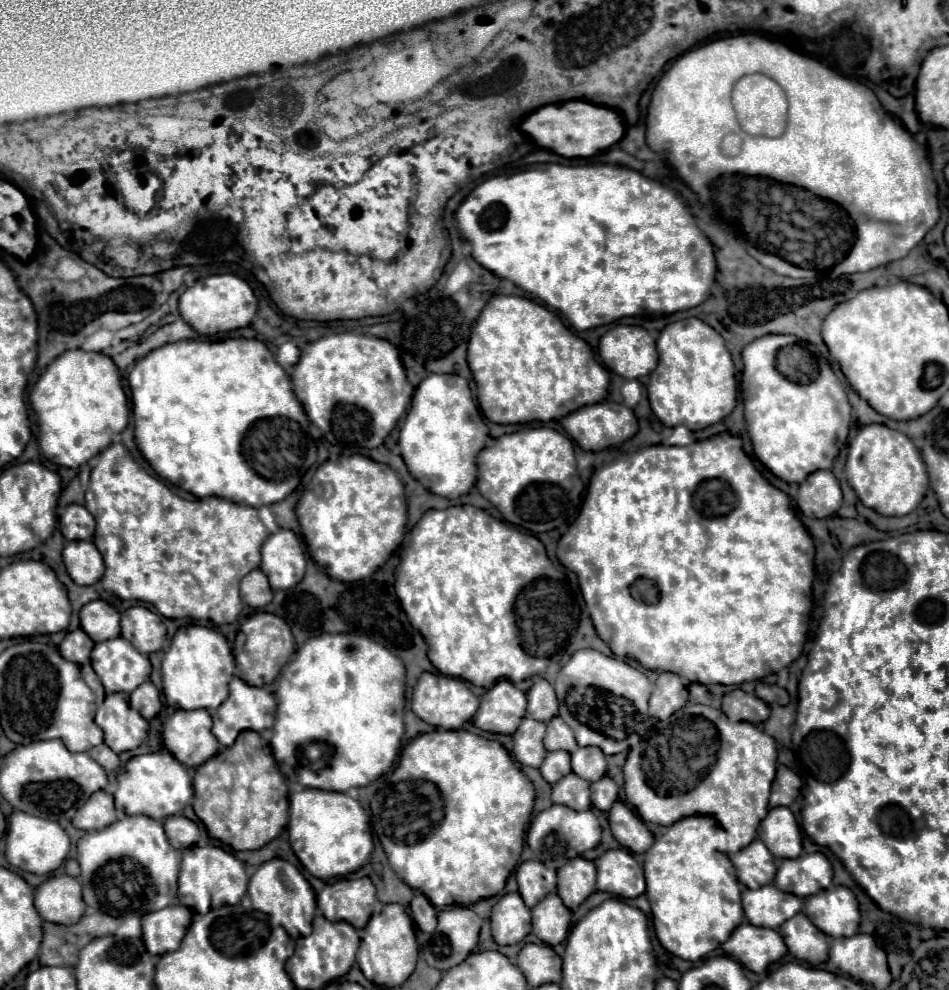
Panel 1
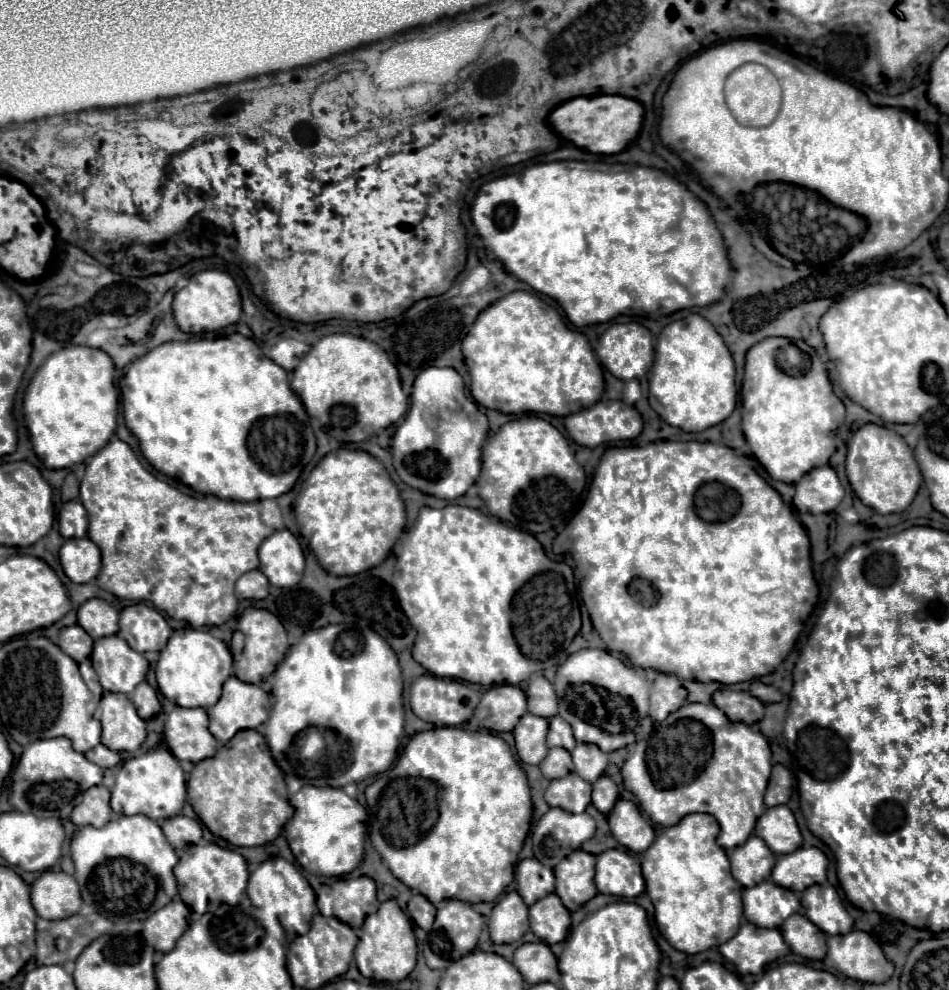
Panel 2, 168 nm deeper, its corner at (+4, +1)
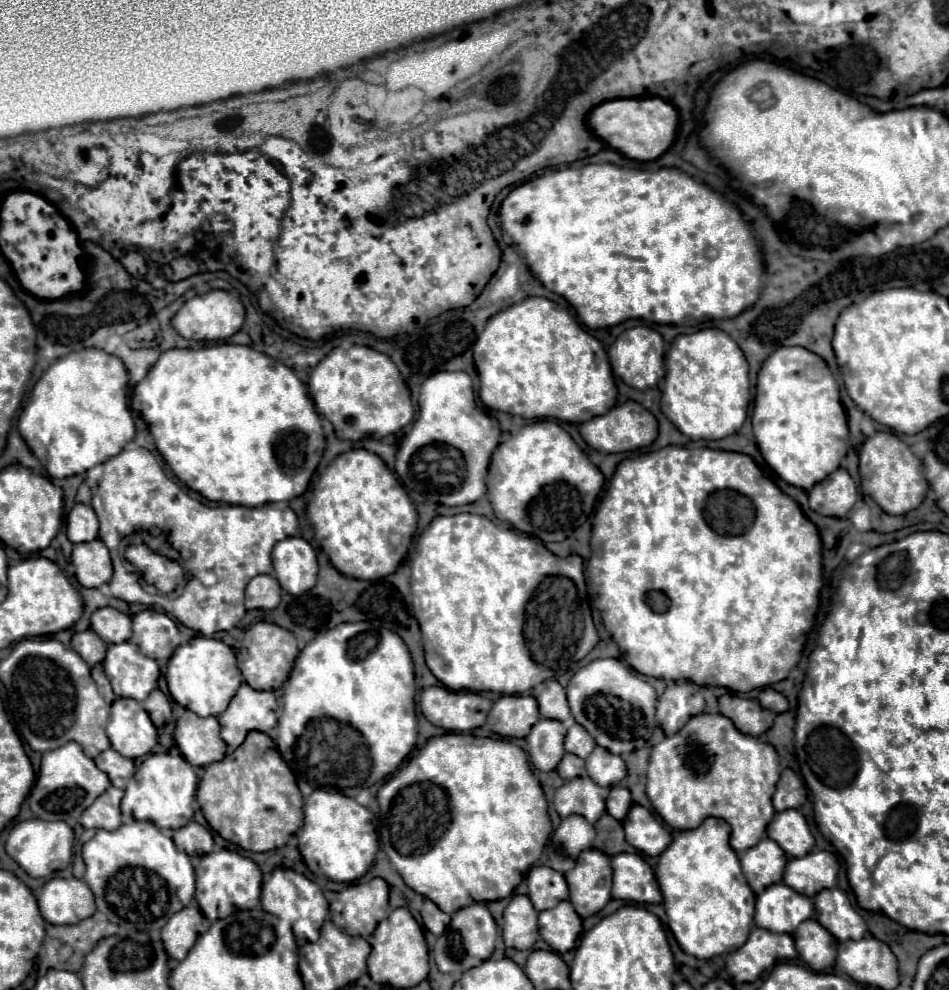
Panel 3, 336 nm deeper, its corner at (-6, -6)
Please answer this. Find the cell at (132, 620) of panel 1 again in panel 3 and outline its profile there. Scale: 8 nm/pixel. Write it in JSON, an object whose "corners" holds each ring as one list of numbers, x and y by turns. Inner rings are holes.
{"corners":[[143,610,133,616,133,638,147,658,169,660,181,642,177,624,163,612]]}

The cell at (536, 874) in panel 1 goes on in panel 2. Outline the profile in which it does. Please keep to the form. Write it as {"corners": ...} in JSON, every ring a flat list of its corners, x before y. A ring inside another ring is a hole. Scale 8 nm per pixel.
{"corners":[[523,859,517,865,517,893,527,905,533,905,537,899,555,891,553,869,545,867,537,859]]}

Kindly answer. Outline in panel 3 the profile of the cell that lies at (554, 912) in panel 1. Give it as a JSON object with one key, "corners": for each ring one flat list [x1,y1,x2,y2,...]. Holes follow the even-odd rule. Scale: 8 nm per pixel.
{"corners":[[563,900,563,902,559,902,559,906,539,912,539,934,559,954,573,950,577,944,577,938,581,934,581,918,575,914,575,908,571,906,571,902]]}

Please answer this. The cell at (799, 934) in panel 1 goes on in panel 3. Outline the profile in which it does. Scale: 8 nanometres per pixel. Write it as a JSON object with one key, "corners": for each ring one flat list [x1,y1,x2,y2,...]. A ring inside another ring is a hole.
{"corners":[[817,920,803,922,795,930,793,940,799,956,809,964,809,968,821,972,835,964,837,940]]}

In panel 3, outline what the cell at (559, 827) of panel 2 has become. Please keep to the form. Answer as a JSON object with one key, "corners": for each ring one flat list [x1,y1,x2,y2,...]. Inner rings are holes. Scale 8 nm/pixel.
{"corners":[[567,816,561,820,559,828,547,842,547,858,549,866,557,872,567,872,575,866,577,856,591,848,595,838,595,828,583,816]]}

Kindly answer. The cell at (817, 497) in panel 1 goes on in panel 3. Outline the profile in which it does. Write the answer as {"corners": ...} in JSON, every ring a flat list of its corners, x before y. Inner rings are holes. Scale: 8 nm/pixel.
{"corners":[[845,468,835,470,809,490,811,510,823,516,845,518,857,500,857,486]]}

